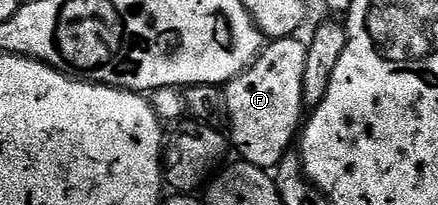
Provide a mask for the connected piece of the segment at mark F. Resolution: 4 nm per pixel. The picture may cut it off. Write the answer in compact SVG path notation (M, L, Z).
M295 36L272 40L258 58L225 86L229 140L239 147L244 161L258 168L273 170L286 152L292 151L305 120L303 83L307 44Z

